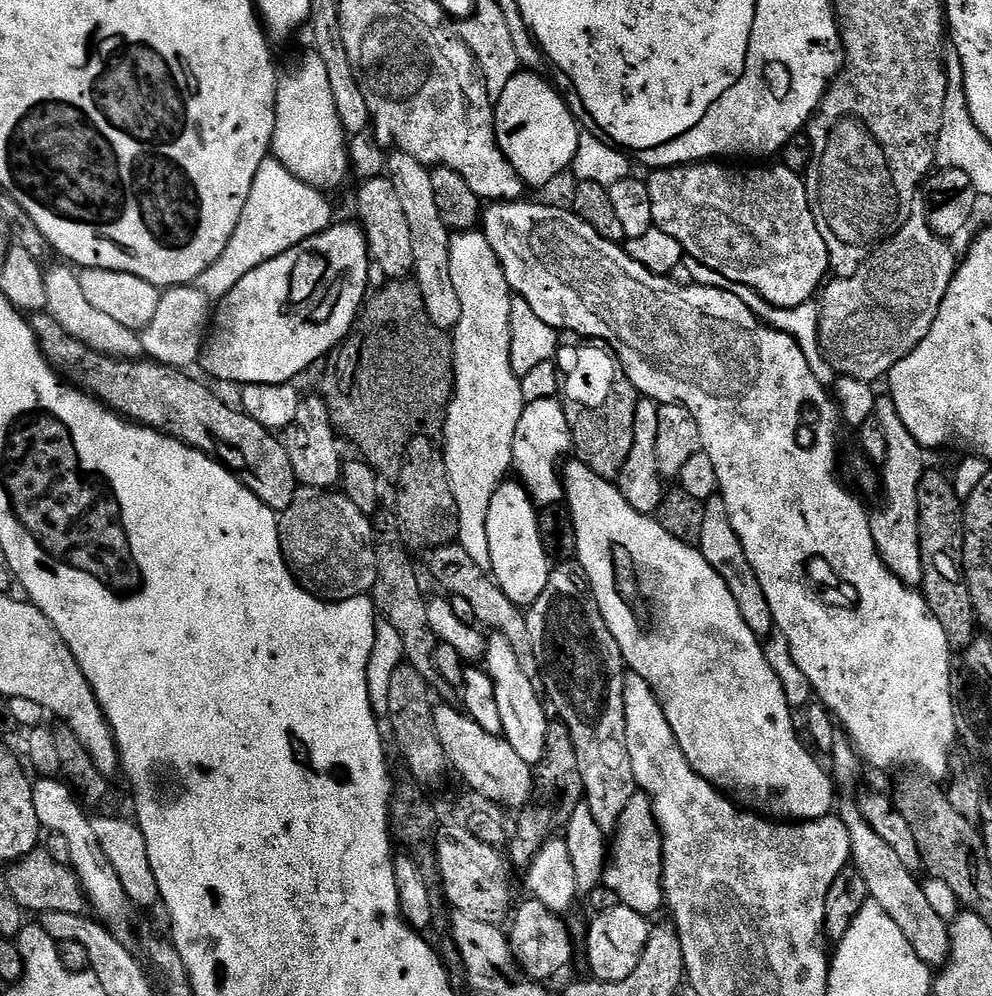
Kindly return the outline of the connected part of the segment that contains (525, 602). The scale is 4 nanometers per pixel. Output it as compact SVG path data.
M519 482L500 484L494 498L490 498L490 514L486 514L486 538L490 538L492 563L490 575L502 594L525 610L538 602L538 594L542 594L550 571L550 561L538 530L539 521L537 505Z

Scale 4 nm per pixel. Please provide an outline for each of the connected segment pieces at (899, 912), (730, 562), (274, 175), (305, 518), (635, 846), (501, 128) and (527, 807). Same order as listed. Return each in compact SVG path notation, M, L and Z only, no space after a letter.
M852 798L842 800L838 804L838 815L850 834L851 863L858 870L858 874L862 874L862 882L866 882L871 903L882 906L882 910L886 910L886 914L894 918L898 930L902 930L906 942L910 942L914 954L918 954L922 962L926 962L933 970L943 968L952 945L949 921L938 918L938 914L926 899L923 883L919 879L916 881L917 877L910 870L906 870L906 866L902 866L902 858L897 858L894 850L890 850L890 846L886 846L886 842L878 838L859 812L857 801Z
M718 494L704 501L704 517L702 518L702 538L698 545L701 554L718 570L722 582L730 586L730 594L734 594L734 602L738 602L738 610L742 610L742 618L750 630L761 638L773 635L774 625L770 614L770 602L766 602L766 594L762 594L762 585L758 583L758 574L754 574L754 566L750 566L750 558L746 558L746 550L742 550L742 542L738 542L738 534L734 534L734 526L730 526L730 514L726 514L726 502Z
M273 158L264 160L254 186L250 186L242 218L238 218L230 242L226 242L226 250L222 250L218 262L200 275L198 287L203 296L219 302L262 262L270 262L270 258L278 258L278 254L298 246L298 242L332 227L332 204L327 198L323 191L302 183L282 162Z
M297 487L294 502L279 513L280 552L288 563L288 569L301 585L307 586L312 595L321 600L335 602L349 600L355 596L371 593L376 581L376 555L372 545L372 522L369 516L362 514L354 502L340 490L327 488Z
M636 791L626 802L622 818L610 836L610 859L602 875L602 884L609 888L619 903L626 905L645 918L652 918L659 908L665 907L664 899L664 839L656 821L650 798L645 792Z
M518 71L507 83L502 94L494 100L496 141L502 154L510 162L510 166L514 166L514 170L523 178L529 189L544 188L555 176L562 175L564 171L567 173L571 169L582 131L567 100L558 91L555 83L551 79L543 80L540 76L542 75L539 71Z
M549 723L546 730L546 750L542 750L542 758L534 768L534 788L542 799L529 802L519 809L516 820L516 836L511 837L506 848L506 856L517 869L527 869L540 845L553 835L555 830L563 829L572 817L572 812L582 803L584 787L578 770L578 760L574 754L574 742L570 738L570 730L562 723Z

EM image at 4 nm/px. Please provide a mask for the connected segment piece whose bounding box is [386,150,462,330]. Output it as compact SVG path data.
M396 150L389 155L386 176L391 180L394 190L398 190L402 211L410 225L410 246L414 249L412 270L418 290L422 290L422 302L426 302L426 314L430 314L430 322L434 322L434 326L445 330L455 329L458 318L462 318L462 305L458 302L458 293L450 279L450 242L453 233L446 222L442 222L442 214L438 214L429 165Z

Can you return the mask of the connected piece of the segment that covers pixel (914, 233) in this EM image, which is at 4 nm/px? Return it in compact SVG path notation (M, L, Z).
M913 214L908 217L905 224L893 236L883 241L873 251L872 255L858 266L858 270L854 274L829 279L823 285L822 295L818 300L820 310L820 345L822 346L822 354L826 358L826 362L830 362L830 366L835 372L841 376L876 382L879 376L880 379L887 377L888 371L898 362L902 362L902 358L906 358L906 354L910 354L910 350L914 350L914 346L918 346L918 342L922 342L922 338L926 338L926 334L930 334L930 326L934 326L934 318L938 318L938 306L942 306L942 298L946 298L946 290L950 286L952 275L956 273L958 267L958 256L952 253L952 248L948 244L951 243L945 237L936 236L934 230L930 230L930 226L922 214Z

